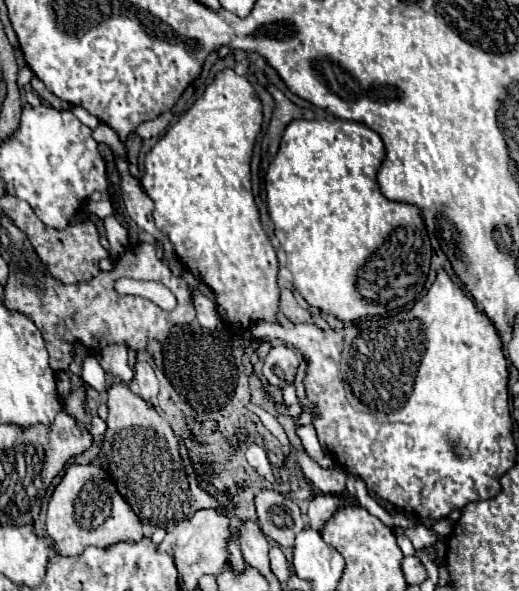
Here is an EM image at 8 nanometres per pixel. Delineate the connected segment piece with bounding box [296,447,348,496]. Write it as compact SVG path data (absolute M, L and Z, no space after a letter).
M303 447L296 449L296 455L298 464L308 480L312 480L324 494L342 496L348 474L340 466L336 466L334 470L320 468L314 460L310 460L310 456Z

